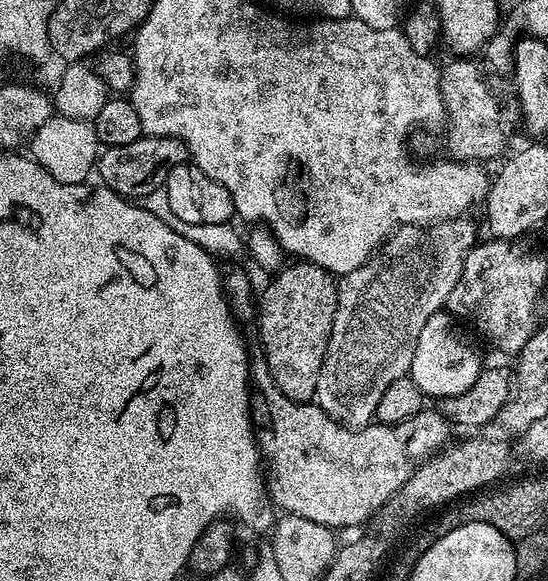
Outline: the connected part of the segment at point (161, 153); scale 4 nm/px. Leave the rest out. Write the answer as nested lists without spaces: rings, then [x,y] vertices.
[[[143,136],[132,140],[132,144],[127,146],[107,146],[99,153],[98,161],[96,163],[96,174],[101,185],[105,186],[107,190],[116,192],[121,198],[128,198],[131,200],[146,200],[149,194],[154,194],[163,189],[166,185],[165,173],[177,166],[187,165],[190,157],[190,149],[179,140],[179,138],[169,138],[168,136]]]

